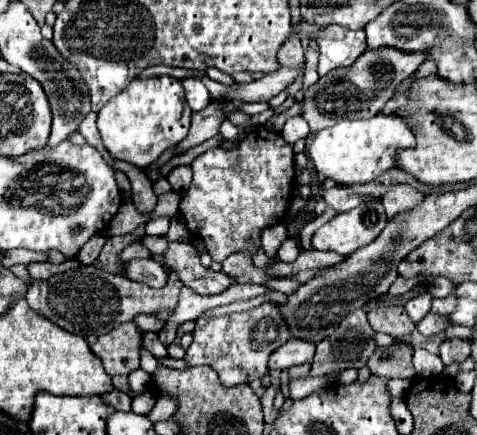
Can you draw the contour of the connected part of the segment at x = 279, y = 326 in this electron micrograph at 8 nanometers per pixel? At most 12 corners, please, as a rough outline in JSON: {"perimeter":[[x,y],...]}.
{"perimeter":[[274,301],[196,319],[190,367],[234,387],[290,339]]}

